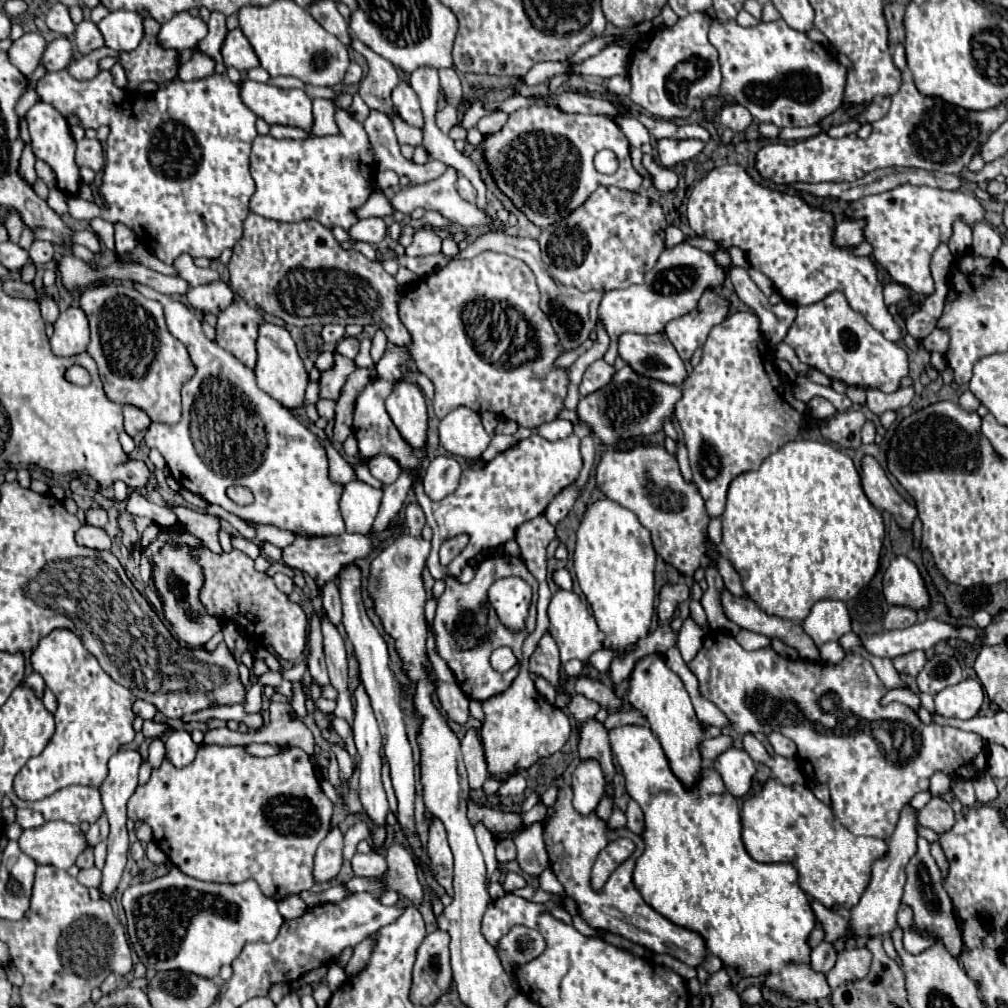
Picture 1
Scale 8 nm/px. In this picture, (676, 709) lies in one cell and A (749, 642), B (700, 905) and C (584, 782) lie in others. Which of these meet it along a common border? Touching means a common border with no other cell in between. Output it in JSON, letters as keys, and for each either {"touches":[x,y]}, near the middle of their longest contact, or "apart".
{"A":"apart","B":{"touches":[668,761]},"C":"apart"}

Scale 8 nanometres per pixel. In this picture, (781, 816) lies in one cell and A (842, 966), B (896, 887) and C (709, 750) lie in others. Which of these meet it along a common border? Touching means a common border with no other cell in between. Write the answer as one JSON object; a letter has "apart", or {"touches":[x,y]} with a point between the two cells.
{"A":"apart","B":{"touches":[870,875]},"C":"apart"}

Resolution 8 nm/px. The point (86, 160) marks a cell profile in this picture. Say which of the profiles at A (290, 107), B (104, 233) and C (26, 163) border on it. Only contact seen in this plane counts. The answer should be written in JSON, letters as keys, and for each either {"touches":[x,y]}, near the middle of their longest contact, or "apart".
{"A":"apart","B":"apart","C":"apart"}

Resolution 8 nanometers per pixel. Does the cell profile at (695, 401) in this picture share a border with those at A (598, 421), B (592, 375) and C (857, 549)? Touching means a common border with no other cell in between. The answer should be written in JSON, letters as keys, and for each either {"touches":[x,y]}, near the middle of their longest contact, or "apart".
{"A":{"touches":[677,400]},"B":"apart","C":{"touches":[754,469]}}

